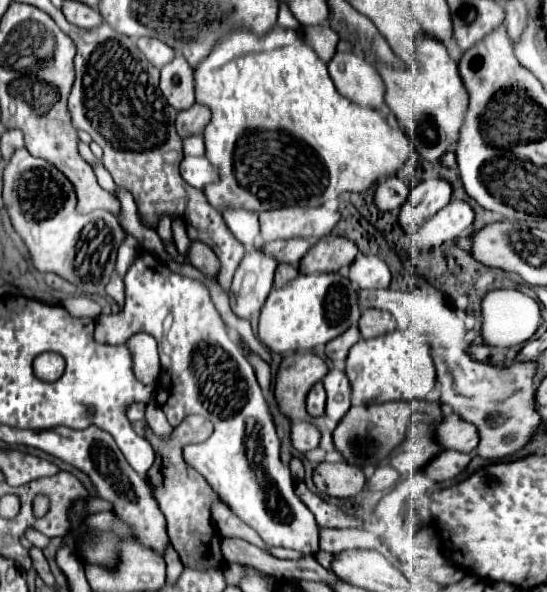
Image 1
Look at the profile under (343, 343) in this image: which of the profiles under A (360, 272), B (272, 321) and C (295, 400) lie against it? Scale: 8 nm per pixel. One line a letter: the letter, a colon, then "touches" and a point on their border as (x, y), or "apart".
A: apart
B: touches (339, 334)
C: touches (326, 359)

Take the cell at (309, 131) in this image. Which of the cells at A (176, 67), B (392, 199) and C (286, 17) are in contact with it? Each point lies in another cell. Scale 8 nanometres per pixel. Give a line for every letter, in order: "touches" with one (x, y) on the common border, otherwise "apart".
A: touches (194, 85)
B: touches (386, 176)
C: touches (286, 27)

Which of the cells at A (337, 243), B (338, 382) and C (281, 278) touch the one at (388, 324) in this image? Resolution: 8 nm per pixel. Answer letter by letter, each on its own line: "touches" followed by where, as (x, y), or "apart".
A: apart
B: apart
C: apart

